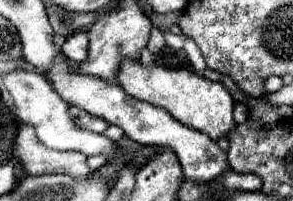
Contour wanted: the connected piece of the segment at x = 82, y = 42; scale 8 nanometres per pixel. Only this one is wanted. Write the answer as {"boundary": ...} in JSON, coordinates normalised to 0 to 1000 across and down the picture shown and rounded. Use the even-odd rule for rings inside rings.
{"boundary":[[[263,154],[222,194],[208,224],[208,264],[222,264],[229,294],[276,313],[297,284],[297,154]]]}

